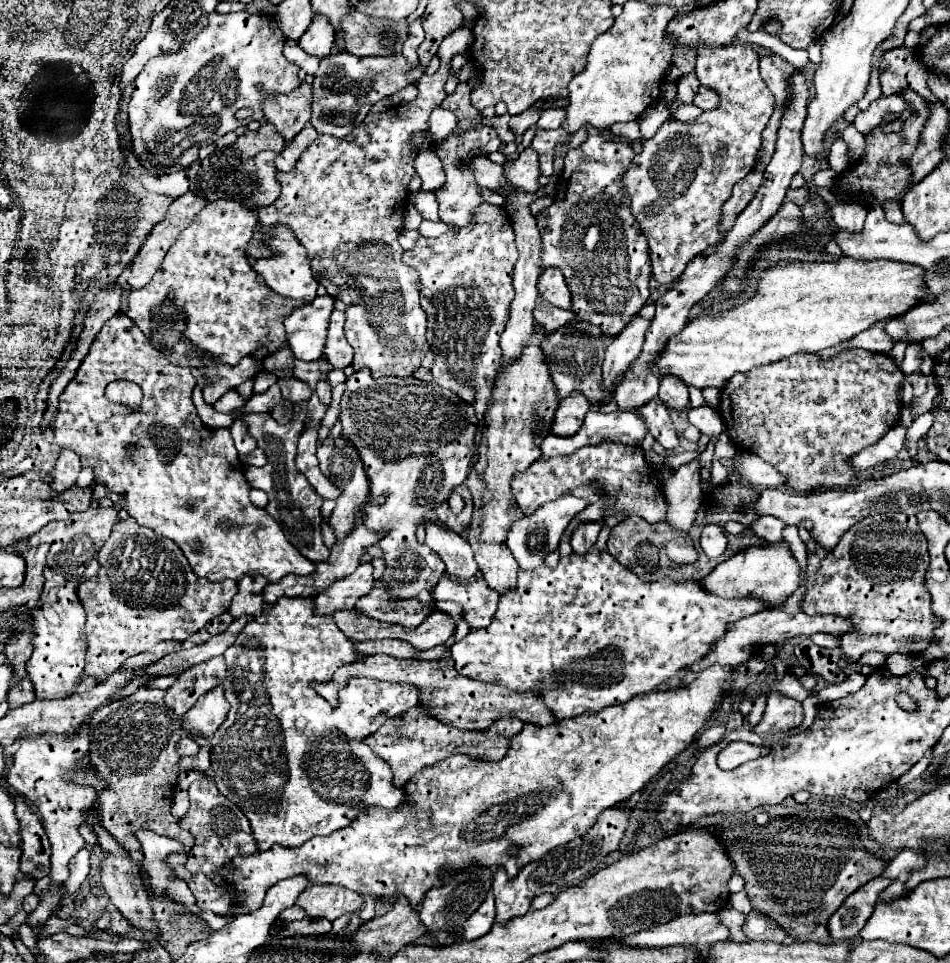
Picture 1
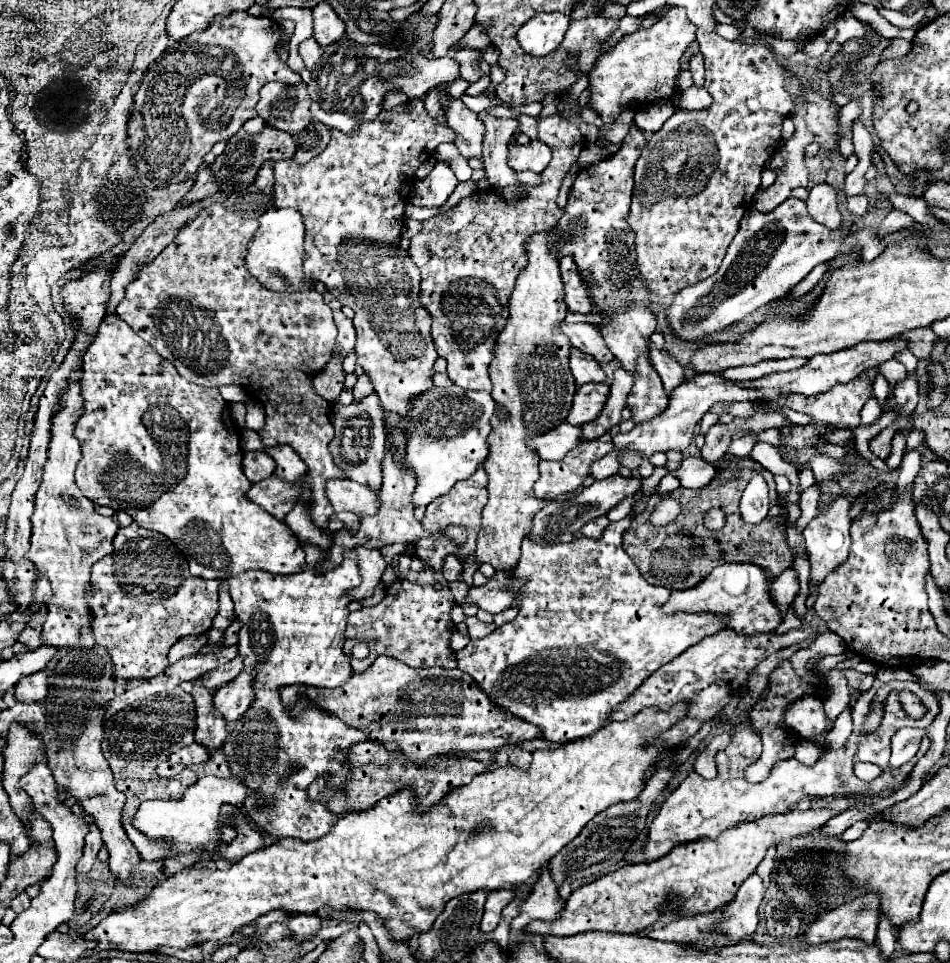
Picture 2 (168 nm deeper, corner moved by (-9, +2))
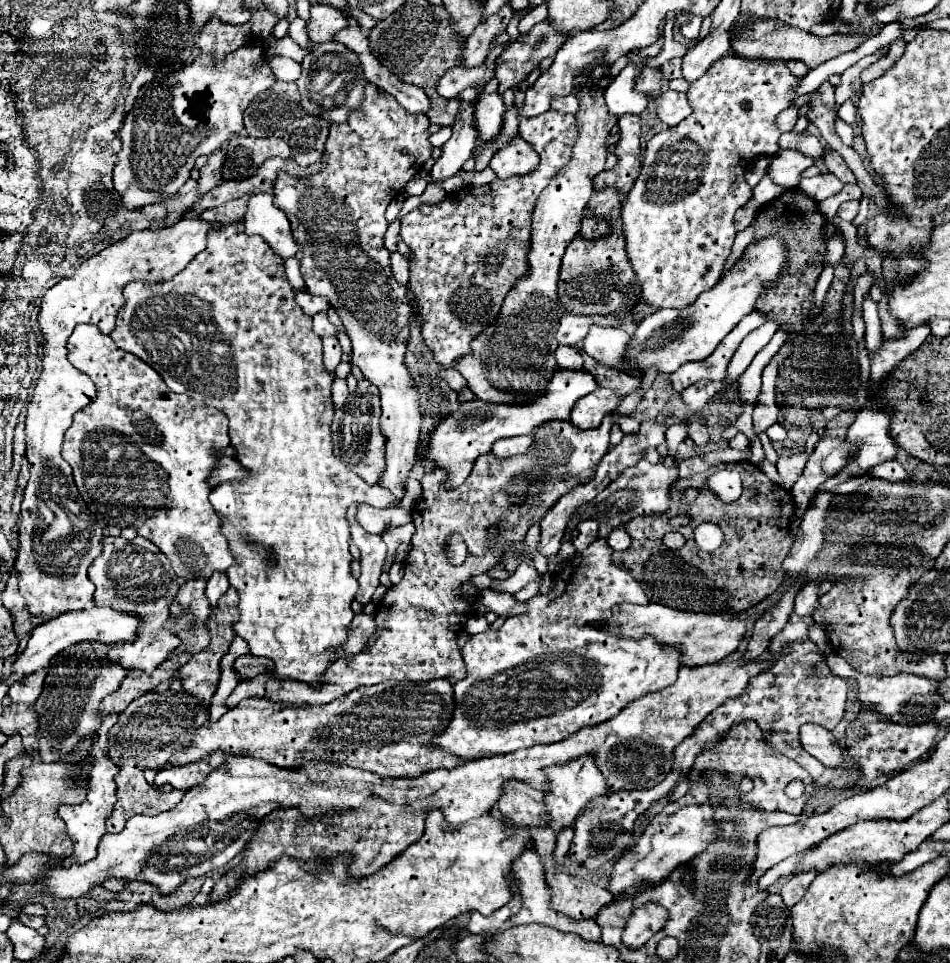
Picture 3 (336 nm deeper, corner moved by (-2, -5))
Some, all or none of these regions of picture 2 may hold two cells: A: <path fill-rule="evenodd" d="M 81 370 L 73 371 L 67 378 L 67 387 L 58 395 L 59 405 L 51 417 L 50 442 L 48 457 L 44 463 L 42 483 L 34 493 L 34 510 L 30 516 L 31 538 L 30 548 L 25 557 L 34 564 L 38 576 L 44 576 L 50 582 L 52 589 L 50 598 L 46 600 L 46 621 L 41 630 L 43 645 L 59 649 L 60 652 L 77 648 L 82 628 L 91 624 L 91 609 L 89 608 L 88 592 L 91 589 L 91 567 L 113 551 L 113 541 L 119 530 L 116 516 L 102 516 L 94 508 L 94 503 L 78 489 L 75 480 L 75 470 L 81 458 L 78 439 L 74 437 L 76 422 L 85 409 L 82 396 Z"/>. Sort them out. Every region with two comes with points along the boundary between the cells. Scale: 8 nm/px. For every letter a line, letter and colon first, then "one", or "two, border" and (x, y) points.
A: one

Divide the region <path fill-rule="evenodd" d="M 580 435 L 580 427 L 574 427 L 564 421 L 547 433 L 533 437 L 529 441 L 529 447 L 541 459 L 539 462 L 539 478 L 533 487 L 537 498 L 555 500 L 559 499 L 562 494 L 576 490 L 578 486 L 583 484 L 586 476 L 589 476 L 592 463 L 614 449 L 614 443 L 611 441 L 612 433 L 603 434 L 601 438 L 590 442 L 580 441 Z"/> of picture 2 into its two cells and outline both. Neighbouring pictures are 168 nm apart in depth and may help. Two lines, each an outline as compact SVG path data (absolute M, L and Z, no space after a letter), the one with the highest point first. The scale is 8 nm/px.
M564 421L547 433L533 437L529 441L529 447L541 461L558 461L581 443L580 435L580 427L574 427Z
M607 433L590 442L581 441L558 461L540 461L539 478L533 487L536 497L555 500L576 490L589 476L592 463L614 449L612 438L613 434Z

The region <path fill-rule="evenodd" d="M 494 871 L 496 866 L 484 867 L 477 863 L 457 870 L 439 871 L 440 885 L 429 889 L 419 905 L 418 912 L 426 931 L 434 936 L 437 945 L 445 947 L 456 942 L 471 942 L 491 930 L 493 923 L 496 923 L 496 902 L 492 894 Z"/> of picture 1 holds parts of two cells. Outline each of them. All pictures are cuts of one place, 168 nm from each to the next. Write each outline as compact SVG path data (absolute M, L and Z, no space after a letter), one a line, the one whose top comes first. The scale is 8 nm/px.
M471 863L466 868L457 870L441 869L439 871L440 885L430 888L422 903L419 905L418 915L426 931L434 936L437 945L442 947L462 942L461 933L464 932L465 921L478 910L485 901L488 892L492 891L494 867L484 867L482 864Z
M490 891L483 904L465 921L464 932L461 933L462 941L471 942L485 936L491 930L493 923L496 923L496 902L494 894Z

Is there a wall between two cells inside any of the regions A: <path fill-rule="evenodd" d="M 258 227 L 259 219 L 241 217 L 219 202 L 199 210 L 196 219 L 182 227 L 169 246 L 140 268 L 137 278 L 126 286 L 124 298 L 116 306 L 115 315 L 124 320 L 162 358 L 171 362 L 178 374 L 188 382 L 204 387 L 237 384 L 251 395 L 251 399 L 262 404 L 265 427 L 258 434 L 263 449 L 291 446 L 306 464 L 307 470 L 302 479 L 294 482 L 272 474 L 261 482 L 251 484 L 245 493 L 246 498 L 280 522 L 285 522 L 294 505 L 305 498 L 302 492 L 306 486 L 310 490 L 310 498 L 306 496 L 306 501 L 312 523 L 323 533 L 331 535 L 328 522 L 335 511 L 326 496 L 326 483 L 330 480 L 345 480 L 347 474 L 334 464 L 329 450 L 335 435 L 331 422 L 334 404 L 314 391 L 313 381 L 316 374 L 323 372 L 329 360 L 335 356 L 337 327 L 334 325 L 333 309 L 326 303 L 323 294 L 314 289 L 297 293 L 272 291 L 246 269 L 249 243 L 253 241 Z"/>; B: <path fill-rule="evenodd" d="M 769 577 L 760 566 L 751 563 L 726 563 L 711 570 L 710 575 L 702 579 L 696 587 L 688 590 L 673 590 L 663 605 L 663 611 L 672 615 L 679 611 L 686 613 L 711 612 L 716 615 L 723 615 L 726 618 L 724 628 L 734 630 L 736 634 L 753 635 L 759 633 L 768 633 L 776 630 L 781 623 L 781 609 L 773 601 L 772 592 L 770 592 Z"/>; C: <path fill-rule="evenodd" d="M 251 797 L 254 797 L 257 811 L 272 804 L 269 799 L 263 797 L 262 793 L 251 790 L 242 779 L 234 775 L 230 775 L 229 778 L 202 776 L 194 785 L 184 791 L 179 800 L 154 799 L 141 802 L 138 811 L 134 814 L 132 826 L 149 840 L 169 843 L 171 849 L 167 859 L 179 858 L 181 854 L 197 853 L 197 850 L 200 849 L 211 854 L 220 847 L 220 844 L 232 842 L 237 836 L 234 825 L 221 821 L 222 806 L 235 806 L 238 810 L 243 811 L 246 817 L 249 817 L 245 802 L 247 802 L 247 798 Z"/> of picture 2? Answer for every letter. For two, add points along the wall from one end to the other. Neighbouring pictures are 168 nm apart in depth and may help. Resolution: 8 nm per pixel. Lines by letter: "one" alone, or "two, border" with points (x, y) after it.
A: one
B: one
C: one

